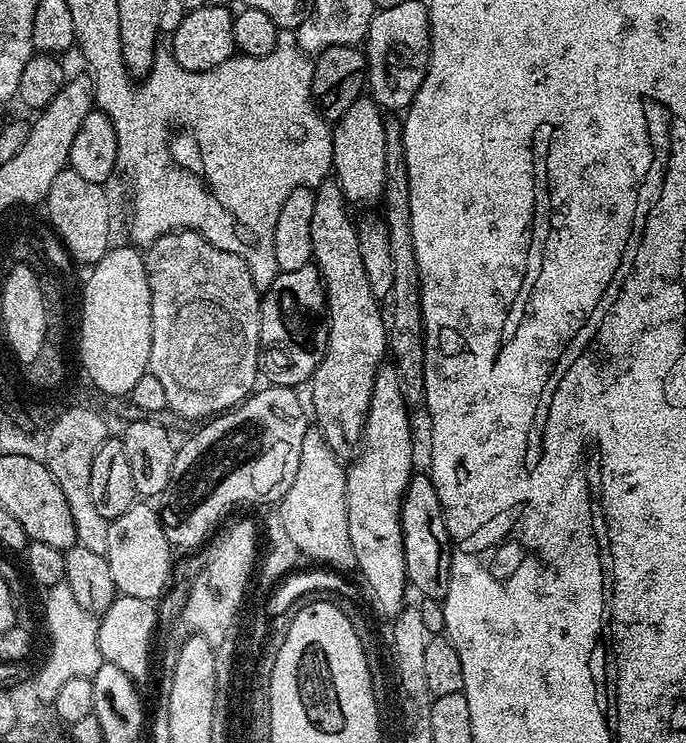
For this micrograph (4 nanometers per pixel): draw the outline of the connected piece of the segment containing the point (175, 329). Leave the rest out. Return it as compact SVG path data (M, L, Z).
M188 229L168 232L144 254L152 303L152 341L148 371L162 382L166 402L180 416L211 418L252 395L260 371L260 297L249 268L237 255L219 250Z

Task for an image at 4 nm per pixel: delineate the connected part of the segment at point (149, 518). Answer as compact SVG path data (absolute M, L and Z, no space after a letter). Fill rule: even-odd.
M134 503L130 510L126 510L126 514L109 523L106 556L110 566L110 578L114 578L114 586L119 595L156 602L172 576L174 546L162 530L159 511L148 504L151 503Z

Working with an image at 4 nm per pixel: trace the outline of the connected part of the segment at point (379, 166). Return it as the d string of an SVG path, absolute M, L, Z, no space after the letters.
M359 96L350 105L350 110L335 121L332 128L332 172L344 192L349 205L372 204L384 195L386 182L386 123L385 113L372 97Z

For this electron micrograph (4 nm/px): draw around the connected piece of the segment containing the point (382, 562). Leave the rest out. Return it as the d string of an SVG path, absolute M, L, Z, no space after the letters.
M381 366L374 378L364 434L354 456L356 461L346 468L346 514L356 568L372 591L373 606L387 618L395 618L405 608L404 591L410 588L400 525L404 491L414 474L412 424L408 421L408 412L410 405L404 401L396 369Z

